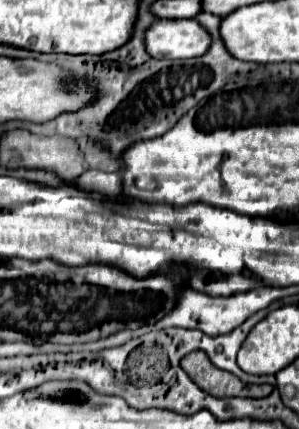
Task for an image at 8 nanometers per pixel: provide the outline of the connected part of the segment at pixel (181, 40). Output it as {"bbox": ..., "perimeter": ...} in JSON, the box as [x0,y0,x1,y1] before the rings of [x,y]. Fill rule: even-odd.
{"bbox":[146,19,212,59],"perimeter":[[[160,19],[146,33],[146,51],[156,59],[202,57],[212,37],[196,19]]]}

